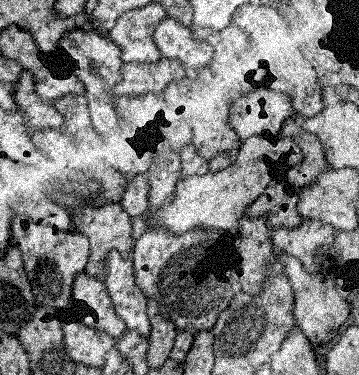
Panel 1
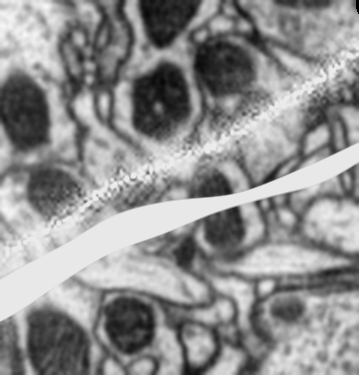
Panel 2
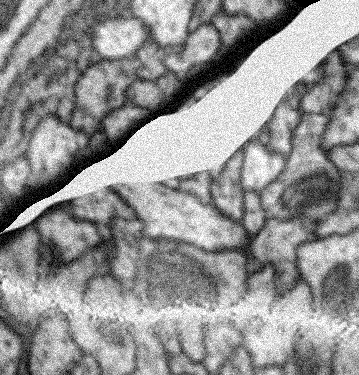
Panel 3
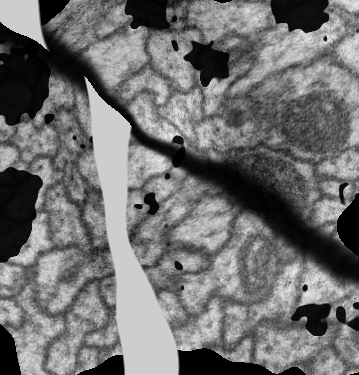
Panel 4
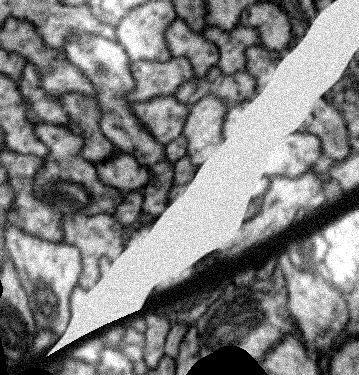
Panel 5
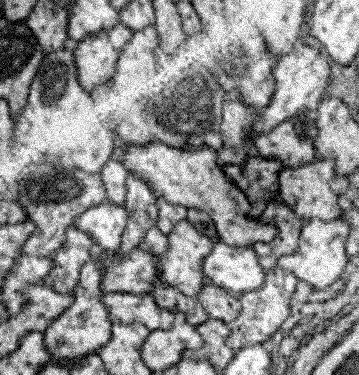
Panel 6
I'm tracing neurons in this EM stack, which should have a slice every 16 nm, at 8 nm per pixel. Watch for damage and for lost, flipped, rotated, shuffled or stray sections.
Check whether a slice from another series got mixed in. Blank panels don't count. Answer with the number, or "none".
2

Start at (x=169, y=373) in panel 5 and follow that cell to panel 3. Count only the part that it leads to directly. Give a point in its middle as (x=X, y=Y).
(x=181, y=365)

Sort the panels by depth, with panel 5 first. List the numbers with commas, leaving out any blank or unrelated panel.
5, 4, 1, 6, 3

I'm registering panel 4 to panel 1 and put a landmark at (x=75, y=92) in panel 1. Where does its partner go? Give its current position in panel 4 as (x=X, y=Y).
(x=97, y=290)

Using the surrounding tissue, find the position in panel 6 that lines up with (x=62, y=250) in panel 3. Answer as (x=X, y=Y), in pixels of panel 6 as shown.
(x=292, y=132)

